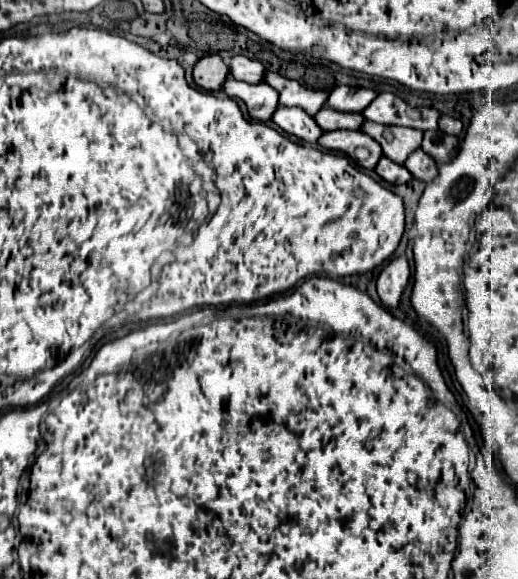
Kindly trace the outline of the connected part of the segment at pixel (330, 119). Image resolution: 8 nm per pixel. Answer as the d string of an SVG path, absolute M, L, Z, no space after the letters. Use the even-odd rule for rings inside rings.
M331 107L321 109L315 117L317 125L321 125L323 131L333 131L333 129L359 129L363 125L361 113L341 113Z

